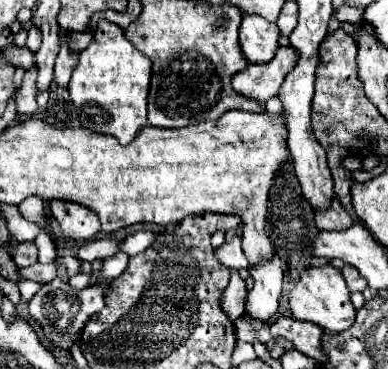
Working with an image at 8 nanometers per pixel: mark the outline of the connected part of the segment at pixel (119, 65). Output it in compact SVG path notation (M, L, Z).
M99 20L93 40L79 54L67 90L81 126L99 134L115 136L123 146L127 146L137 132L147 126L149 80L151 60L125 38L119 26L109 20Z

